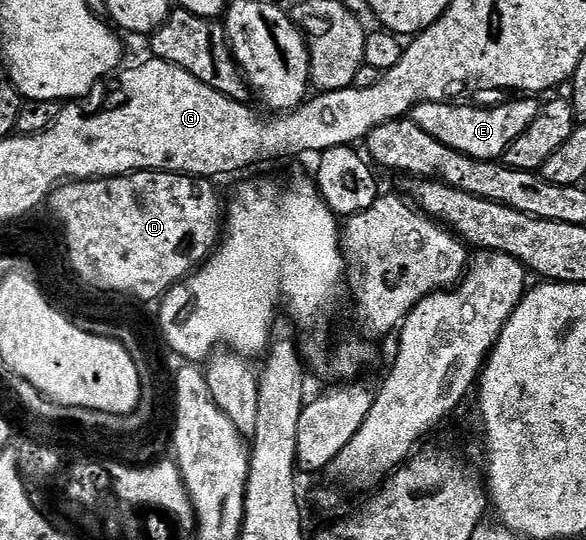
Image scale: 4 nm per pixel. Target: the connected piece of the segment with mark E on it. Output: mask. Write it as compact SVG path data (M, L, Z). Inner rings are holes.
M516 96L513 102L504 102L501 106L460 106L464 104L457 104L455 101L451 102L423 102L422 104L418 104L411 112L412 121L418 124L418 128L422 128L426 132L430 132L430 136L434 136L434 140L442 140L442 144L446 144L446 148L454 148L454 152L462 152L466 156L474 156L478 160L486 160L487 162L493 160L503 159L504 153L506 152L506 148L510 145L514 140L518 140L518 136L522 136L522 132L526 132L526 128L530 128L530 124L534 124L534 120L540 115L540 111L542 109L541 103L535 97L532 96Z

